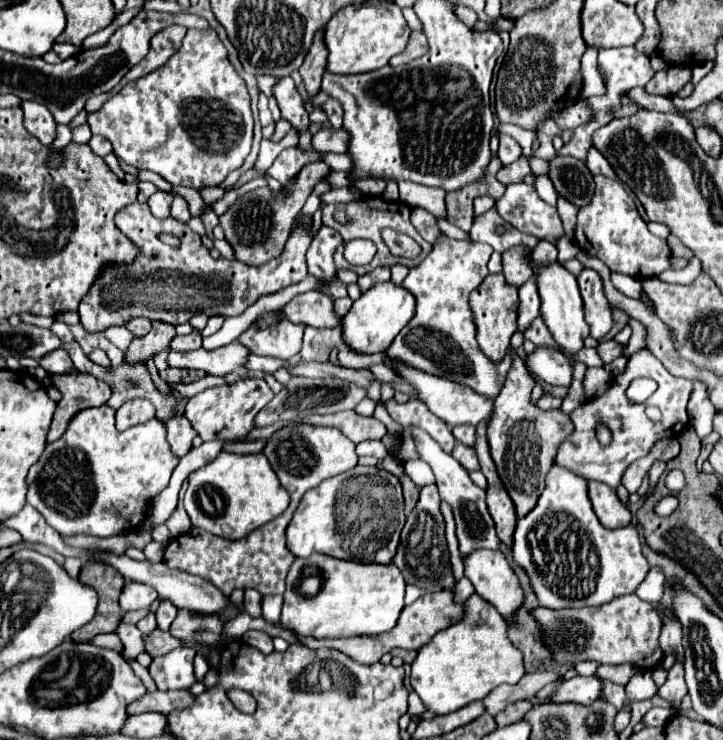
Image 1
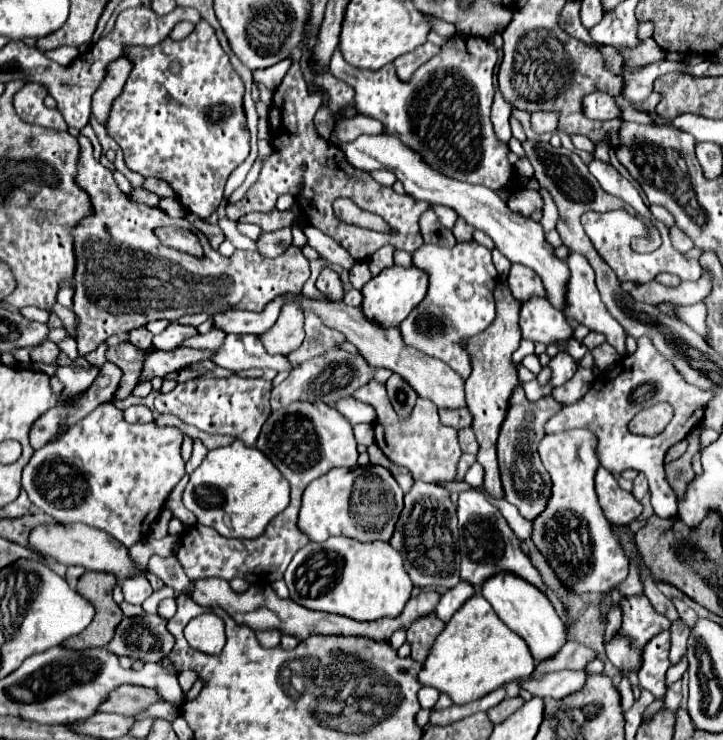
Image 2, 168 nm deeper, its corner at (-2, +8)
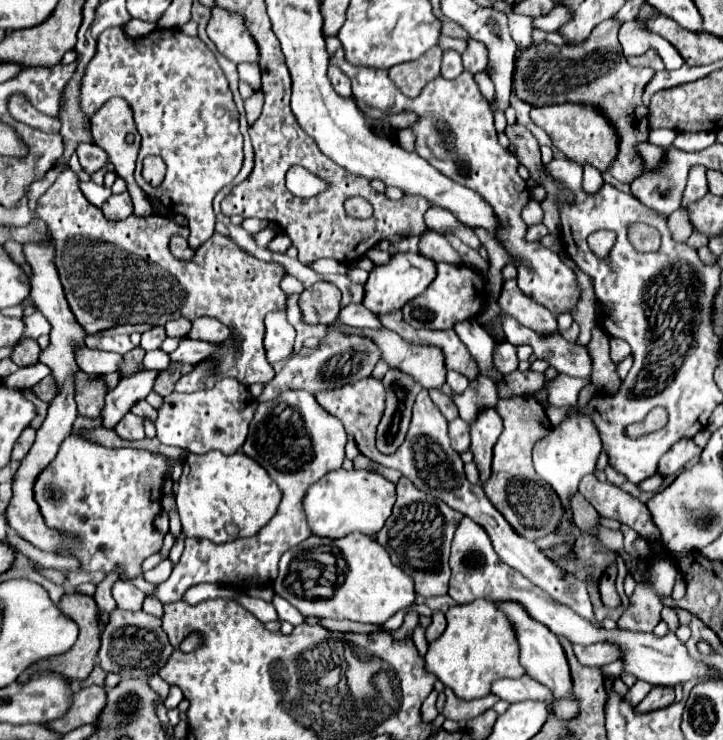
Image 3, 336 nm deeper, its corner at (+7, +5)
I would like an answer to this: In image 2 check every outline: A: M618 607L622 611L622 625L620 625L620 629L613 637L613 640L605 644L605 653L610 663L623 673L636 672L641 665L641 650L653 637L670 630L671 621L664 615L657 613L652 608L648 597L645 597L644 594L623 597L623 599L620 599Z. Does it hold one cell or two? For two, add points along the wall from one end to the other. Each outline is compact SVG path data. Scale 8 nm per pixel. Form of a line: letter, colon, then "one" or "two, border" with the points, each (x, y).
A: two, border (617, 634), (624, 636), (633, 648), (640, 650)

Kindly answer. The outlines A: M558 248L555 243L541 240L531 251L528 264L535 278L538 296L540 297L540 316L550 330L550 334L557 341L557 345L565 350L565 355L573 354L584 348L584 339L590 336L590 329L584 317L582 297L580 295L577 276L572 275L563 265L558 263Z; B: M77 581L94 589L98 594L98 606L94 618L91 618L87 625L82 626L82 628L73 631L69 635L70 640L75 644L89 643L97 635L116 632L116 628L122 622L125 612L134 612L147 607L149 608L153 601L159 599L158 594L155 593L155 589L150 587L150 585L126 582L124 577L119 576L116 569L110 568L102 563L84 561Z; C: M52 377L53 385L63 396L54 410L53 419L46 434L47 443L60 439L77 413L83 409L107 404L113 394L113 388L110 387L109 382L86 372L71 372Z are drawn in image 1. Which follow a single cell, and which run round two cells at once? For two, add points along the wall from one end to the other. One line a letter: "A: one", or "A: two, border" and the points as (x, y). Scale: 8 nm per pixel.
A: two, border (530, 256), (542, 264), (555, 261)
B: two, border (127, 582), (123, 585), (118, 598), (119, 606), (124, 612)
C: one

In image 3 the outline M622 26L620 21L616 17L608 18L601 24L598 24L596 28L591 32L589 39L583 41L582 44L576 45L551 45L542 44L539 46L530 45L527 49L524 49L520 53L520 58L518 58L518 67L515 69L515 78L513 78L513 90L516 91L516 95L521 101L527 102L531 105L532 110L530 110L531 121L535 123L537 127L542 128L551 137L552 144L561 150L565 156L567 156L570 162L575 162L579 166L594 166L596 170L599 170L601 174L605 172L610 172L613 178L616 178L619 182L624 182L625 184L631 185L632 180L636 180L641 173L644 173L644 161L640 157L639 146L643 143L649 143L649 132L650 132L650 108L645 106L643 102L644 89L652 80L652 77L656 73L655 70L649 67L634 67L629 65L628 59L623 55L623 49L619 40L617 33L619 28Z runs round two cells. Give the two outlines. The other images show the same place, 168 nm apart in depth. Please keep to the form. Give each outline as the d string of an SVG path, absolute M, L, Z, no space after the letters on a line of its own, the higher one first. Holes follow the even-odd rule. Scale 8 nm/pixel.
M616 17L608 18L598 24L591 32L589 39L580 45L557 46L544 43L539 46L528 46L520 53L520 58L517 60L518 67L515 69L515 78L513 78L513 90L516 91L521 101L527 102L531 107L563 103L591 103L598 106L609 117L620 137L619 152L609 172L619 182L631 185L632 180L636 180L641 173L644 173L644 161L640 157L639 146L649 143L651 112L643 102L643 94L656 71L649 67L629 65L617 39L621 26L622 24Z
M563 103L532 107L531 121L551 137L552 144L579 166L594 166L601 174L610 171L619 152L620 137L609 117L591 103Z

